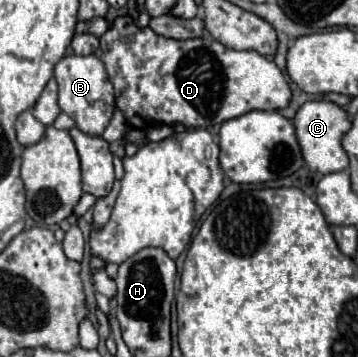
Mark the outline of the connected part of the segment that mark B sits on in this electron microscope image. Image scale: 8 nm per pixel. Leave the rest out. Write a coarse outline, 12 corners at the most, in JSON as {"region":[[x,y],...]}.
{"region":[[97,56],[55,66],[59,108],[101,136],[115,92]]}

